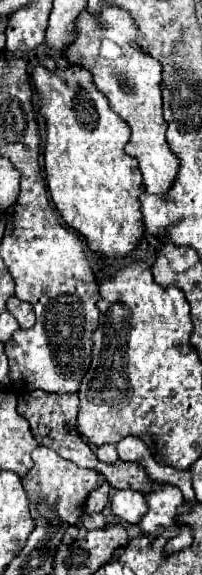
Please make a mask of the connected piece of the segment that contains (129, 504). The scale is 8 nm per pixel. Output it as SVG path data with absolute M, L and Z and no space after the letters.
M118 490L112 498L112 512L128 524L138 524L148 512L146 496L136 490Z

